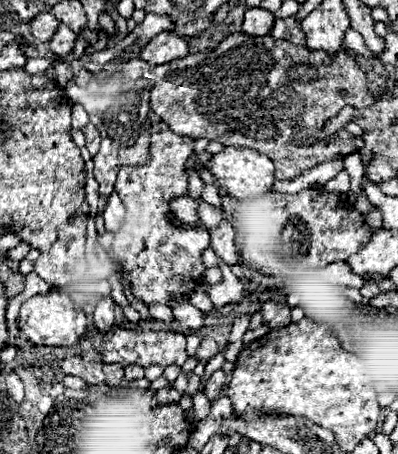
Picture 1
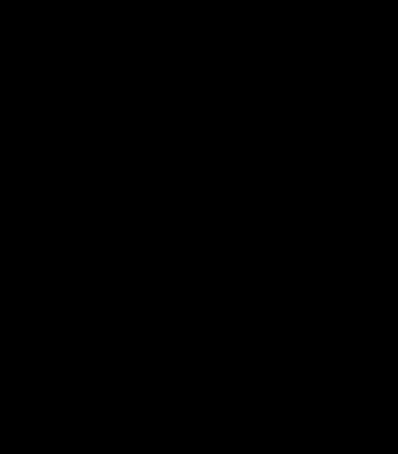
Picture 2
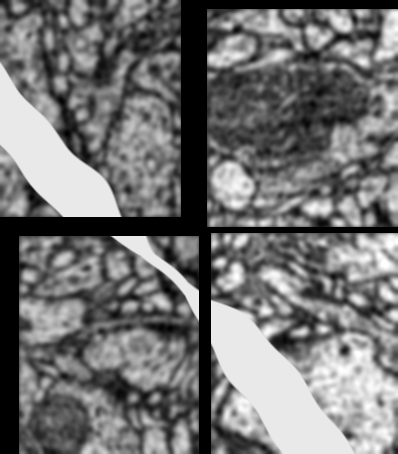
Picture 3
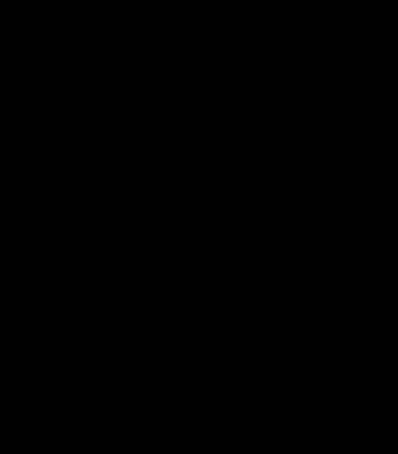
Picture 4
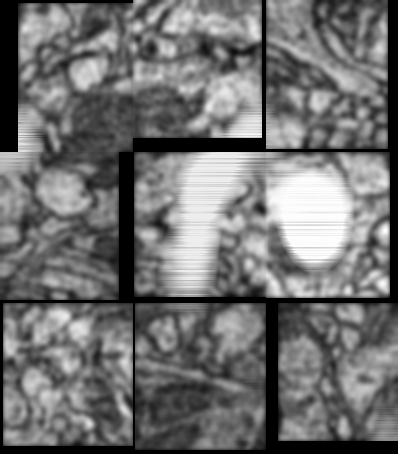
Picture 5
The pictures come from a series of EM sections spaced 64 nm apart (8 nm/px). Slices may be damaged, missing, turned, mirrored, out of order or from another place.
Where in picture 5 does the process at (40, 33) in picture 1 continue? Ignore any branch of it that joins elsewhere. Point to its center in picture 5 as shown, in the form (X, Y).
(324, 324)

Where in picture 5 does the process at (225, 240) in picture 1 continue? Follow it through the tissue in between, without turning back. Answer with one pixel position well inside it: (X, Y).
(53, 225)

